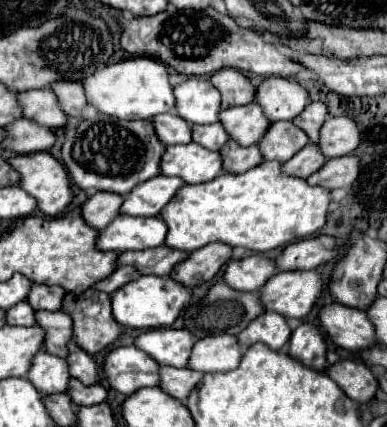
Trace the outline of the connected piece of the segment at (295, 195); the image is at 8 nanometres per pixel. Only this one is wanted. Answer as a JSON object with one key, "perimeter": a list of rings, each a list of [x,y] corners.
{"perimeter":[[[260,162],[244,174],[222,174],[202,186],[184,184],[160,212],[168,226],[164,244],[182,252],[194,252],[210,242],[268,252],[316,234],[328,216],[330,190],[284,176],[280,166],[280,162]]]}

